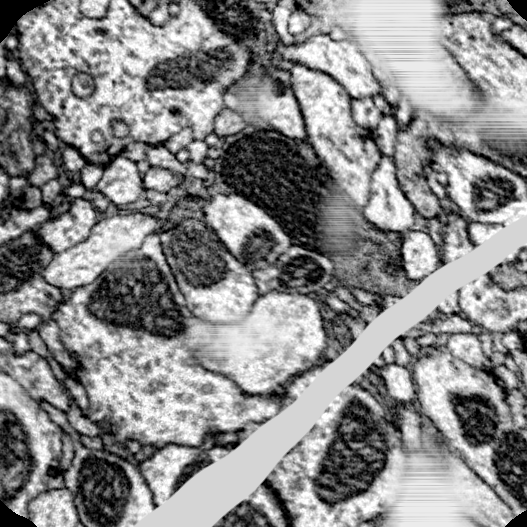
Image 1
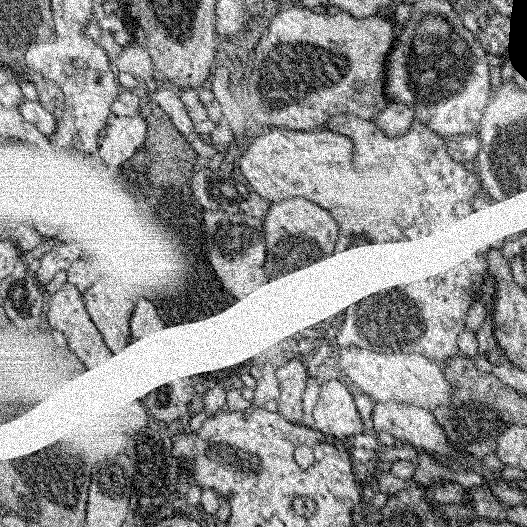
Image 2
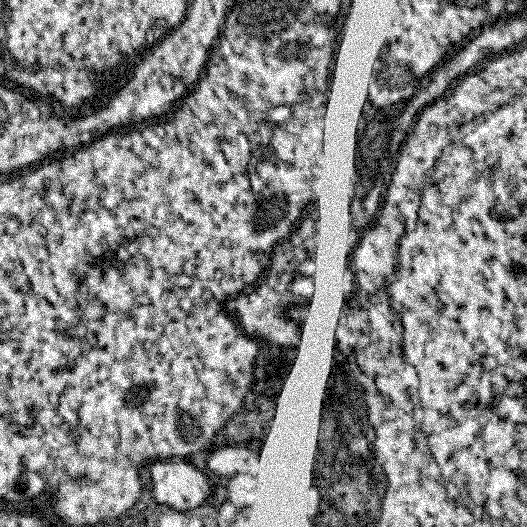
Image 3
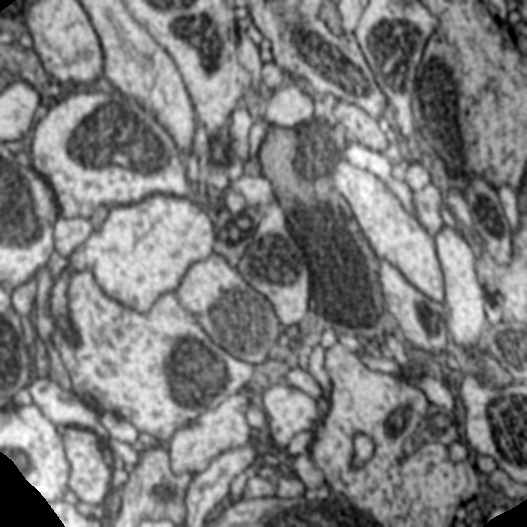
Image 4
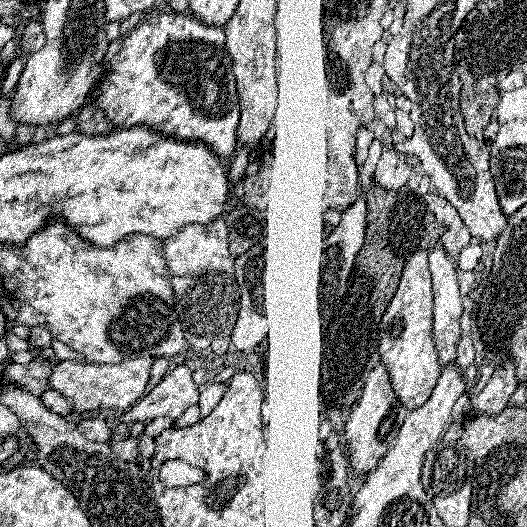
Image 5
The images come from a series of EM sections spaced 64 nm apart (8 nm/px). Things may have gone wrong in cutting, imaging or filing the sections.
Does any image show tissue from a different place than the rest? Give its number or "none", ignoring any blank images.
3

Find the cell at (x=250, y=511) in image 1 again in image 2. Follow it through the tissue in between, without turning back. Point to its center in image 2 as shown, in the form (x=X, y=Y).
(x=448, y=77)

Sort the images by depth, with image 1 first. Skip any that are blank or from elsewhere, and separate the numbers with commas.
1, 2, 4, 5

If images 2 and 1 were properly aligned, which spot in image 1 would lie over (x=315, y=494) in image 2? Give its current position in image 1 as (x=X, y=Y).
(x=87, y=104)

